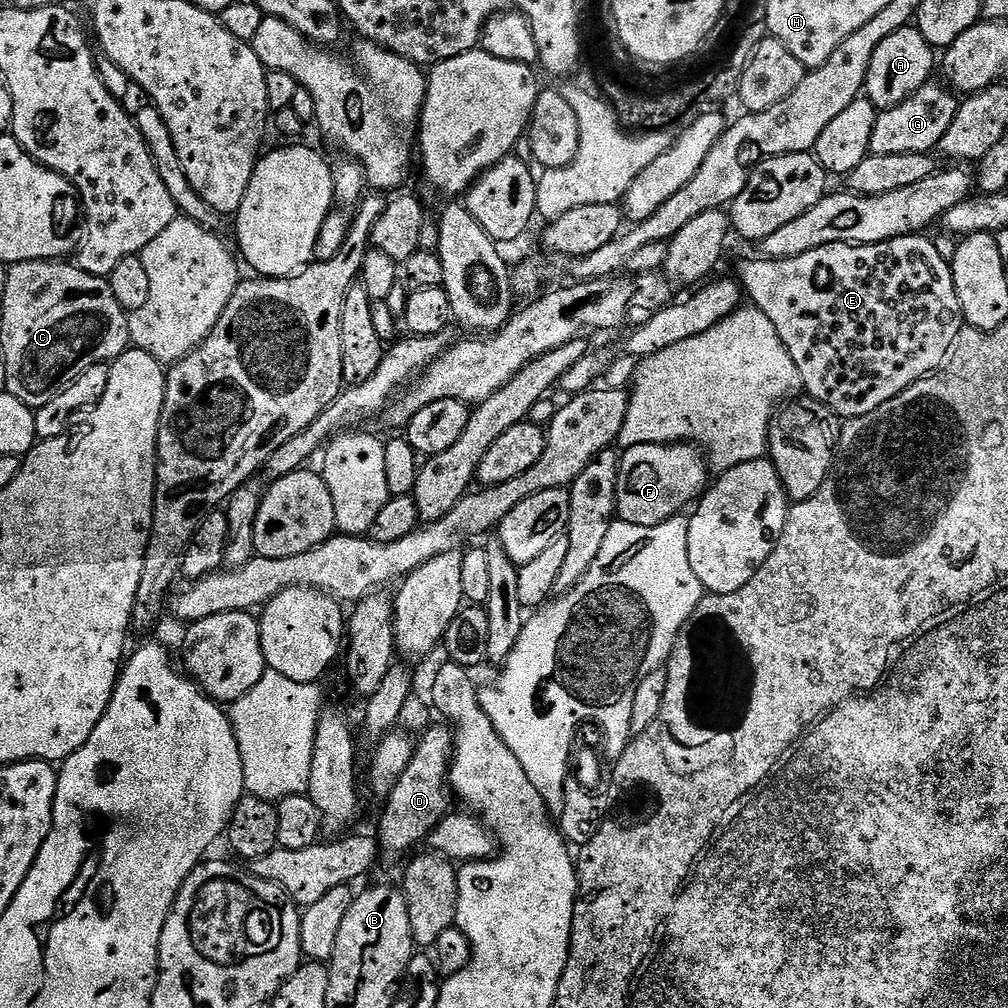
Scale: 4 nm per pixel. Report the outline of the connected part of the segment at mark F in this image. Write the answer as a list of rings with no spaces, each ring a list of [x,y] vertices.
[[[691,442],[634,444],[625,449],[620,457],[616,487],[616,515],[625,524],[658,526],[672,516],[681,515],[684,507],[699,501],[709,487],[710,468],[705,453]]]

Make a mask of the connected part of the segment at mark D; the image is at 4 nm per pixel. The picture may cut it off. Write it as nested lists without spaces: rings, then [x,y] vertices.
[[[451,727],[428,728],[424,732],[421,740],[415,741],[412,749],[412,757],[406,766],[406,770],[398,778],[394,790],[386,797],[388,804],[384,808],[384,813],[380,816],[380,836],[378,844],[392,856],[400,856],[403,852],[408,852],[419,840],[427,841],[431,837],[440,821],[449,815],[448,796],[450,800],[450,785],[448,783],[448,770],[452,762],[452,750],[454,747],[454,733]]]

